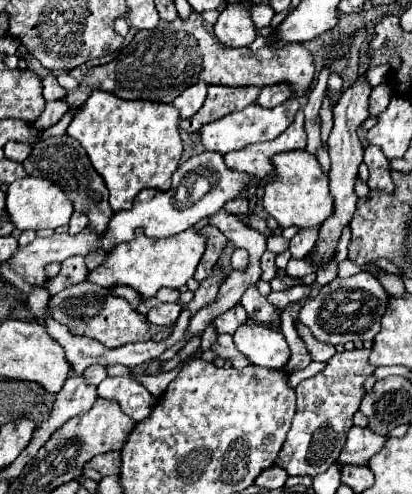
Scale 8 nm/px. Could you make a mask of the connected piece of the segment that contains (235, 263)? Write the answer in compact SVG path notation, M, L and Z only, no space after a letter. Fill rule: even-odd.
M235 248L231 254L231 267L234 270L243 270L243 266L247 266L247 250Z

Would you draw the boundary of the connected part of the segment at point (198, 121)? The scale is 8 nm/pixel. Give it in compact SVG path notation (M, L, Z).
M209 86L207 102L203 104L203 110L195 114L195 118L189 118L187 122L181 122L179 126L187 132L197 132L201 126L219 120L231 112L243 110L249 104L253 104L259 96L261 88L257 86L243 86L243 88L233 88L233 86Z

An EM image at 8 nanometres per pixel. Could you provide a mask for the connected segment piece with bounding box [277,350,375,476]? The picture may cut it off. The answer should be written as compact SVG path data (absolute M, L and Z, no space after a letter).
M369 350L337 352L323 372L303 380L295 388L297 412L277 458L279 468L289 476L317 476L337 462L337 456L345 446L345 434L353 426L351 418L365 396L363 382L373 374L373 370L375 368L369 364Z

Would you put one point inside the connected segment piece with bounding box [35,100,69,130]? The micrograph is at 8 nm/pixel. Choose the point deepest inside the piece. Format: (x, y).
(54, 109)

